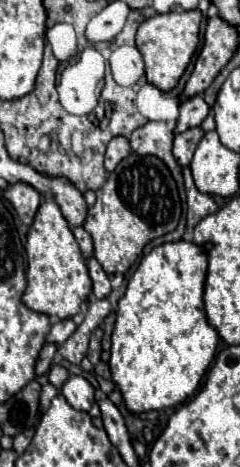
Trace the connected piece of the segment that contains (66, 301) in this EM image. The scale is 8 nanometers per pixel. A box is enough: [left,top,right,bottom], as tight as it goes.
[22,197,92,319]

